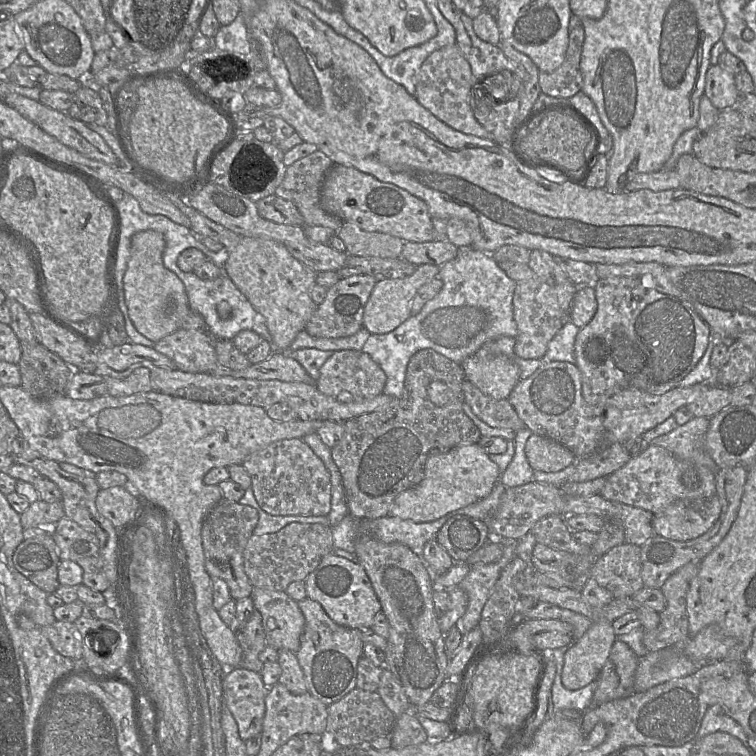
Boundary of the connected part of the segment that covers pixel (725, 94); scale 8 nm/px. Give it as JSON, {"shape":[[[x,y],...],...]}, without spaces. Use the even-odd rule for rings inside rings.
{"shape":[[[718,63],[711,65],[706,72],[704,94],[719,111],[733,108],[740,98],[735,75]]]}

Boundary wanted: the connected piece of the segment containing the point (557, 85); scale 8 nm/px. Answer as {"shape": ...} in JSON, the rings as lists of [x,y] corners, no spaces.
{"shape":[[[582,22],[569,33],[565,59],[560,67],[552,73],[539,72],[541,92],[552,97],[571,98],[581,91],[583,78],[580,59],[585,38]]]}

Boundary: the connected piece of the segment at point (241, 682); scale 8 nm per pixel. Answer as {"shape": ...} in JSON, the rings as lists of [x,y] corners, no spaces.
{"shape":[[[241,667],[225,670],[225,701],[237,722],[242,740],[261,734],[269,690],[260,673]]]}

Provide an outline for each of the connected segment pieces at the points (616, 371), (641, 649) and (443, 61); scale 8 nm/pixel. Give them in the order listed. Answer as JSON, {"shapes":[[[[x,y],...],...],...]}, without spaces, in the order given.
{"shapes":[[[[613,276],[593,284],[597,311],[575,339],[585,401],[595,406],[627,388],[659,395],[678,387],[704,355],[712,334],[709,325],[688,301],[657,291],[650,281]]],[[[642,627],[627,634],[617,635],[617,639],[628,644],[639,657],[635,672],[634,692],[642,692],[667,681],[694,673],[699,664],[689,659],[680,647],[669,647],[650,652],[643,644]]],[[[455,45],[432,52],[422,63],[416,76],[415,98],[439,120],[465,134],[492,140],[492,135],[476,119],[470,105],[472,72],[469,62]]]]}

